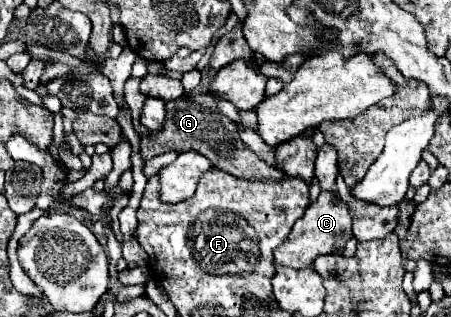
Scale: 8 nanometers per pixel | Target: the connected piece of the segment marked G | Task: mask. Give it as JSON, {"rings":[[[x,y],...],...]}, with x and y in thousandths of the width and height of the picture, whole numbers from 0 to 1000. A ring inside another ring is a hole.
{"rings":[[[404,300],[390,319],[368,325],[368,394],[355,420],[341,420],[337,438],[315,438],[315,495],[319,508],[359,489],[368,476],[439,476],[452,495],[461,495],[470,508],[475,527],[528,558],[528,565],[625,565],[630,546],[616,539],[612,527],[599,527],[594,514],[585,514],[581,502],[572,502],[572,489],[563,489],[563,476],[554,476],[528,420],[528,401],[519,382],[510,382],[506,369],[497,369],[483,338],[479,319],[461,300]]]}

